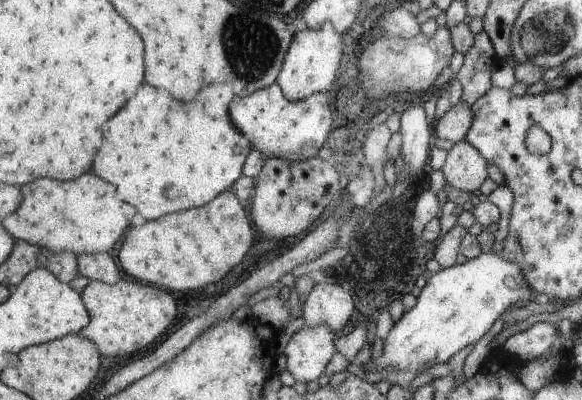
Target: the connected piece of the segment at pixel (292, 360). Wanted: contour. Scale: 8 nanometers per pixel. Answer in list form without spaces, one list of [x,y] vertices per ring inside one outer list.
[[[325,324],[317,327],[303,326],[292,336],[285,348],[286,371],[298,382],[323,381],[323,372],[335,349],[335,332]]]

